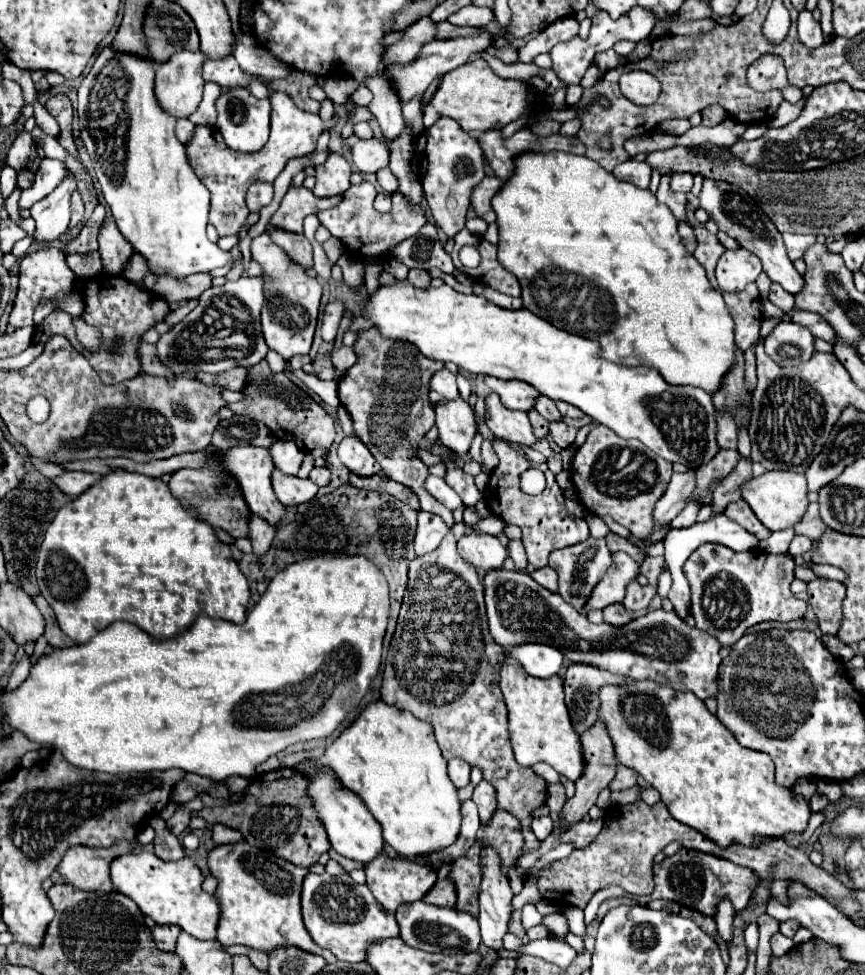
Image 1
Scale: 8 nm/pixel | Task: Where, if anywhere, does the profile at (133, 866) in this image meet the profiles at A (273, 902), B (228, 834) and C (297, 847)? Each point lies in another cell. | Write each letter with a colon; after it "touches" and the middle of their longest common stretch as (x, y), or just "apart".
A: touches (219, 914)
B: apart
C: apart

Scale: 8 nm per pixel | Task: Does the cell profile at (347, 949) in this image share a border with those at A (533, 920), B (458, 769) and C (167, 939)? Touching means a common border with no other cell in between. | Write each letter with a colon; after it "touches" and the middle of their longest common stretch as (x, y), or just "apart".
A: apart
B: apart
C: apart

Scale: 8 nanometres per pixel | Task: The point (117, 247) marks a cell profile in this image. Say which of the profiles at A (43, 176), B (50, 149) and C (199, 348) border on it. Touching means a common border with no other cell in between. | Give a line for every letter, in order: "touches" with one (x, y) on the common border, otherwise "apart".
A: apart
B: apart
C: apart

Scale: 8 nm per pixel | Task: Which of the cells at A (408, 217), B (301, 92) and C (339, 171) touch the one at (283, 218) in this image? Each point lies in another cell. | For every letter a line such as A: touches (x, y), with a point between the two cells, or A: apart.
A: touches (330, 206)
B: apart
C: touches (324, 197)

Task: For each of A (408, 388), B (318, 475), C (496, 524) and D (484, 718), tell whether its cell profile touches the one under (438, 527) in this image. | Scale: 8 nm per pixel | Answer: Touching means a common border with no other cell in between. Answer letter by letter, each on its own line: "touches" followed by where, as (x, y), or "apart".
A: touches (438, 515)
B: apart
C: apart
D: touches (437, 547)

